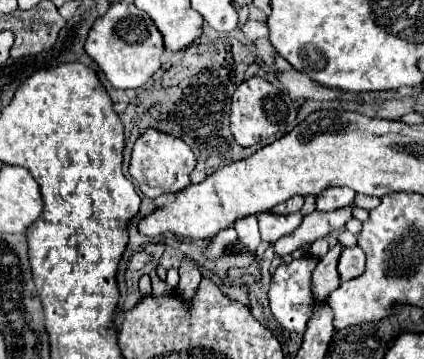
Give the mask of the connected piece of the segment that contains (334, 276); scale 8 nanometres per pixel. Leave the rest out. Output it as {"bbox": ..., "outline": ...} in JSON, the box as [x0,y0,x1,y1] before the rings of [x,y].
{"bbox":[312,244,342,304],"outline":[[[336,244],[334,248],[328,250],[328,254],[324,258],[320,258],[320,262],[318,262],[318,266],[316,266],[314,274],[312,274],[314,304],[324,304],[326,298],[330,296],[330,292],[340,286],[340,276],[336,272],[340,252],[342,252],[342,246]]]}

